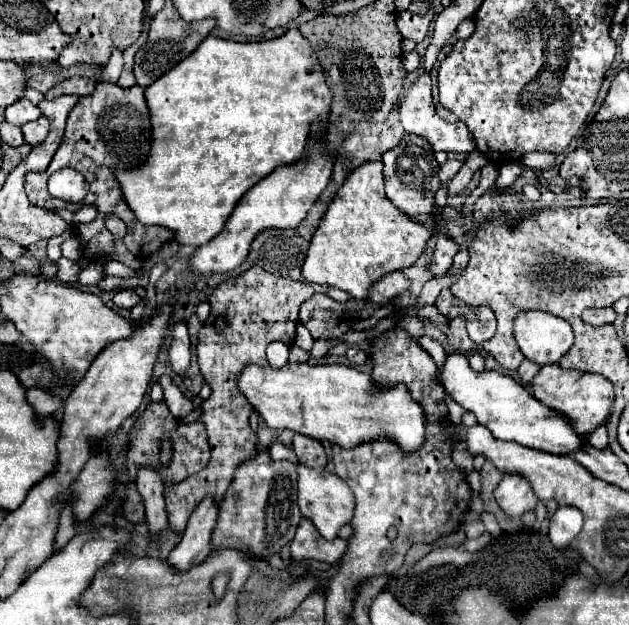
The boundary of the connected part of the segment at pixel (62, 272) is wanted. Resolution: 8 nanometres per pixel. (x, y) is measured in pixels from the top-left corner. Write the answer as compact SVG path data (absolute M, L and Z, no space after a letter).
M61 257L56 264L58 266L58 279L60 279L63 283L77 282L78 275L81 271L77 262Z

